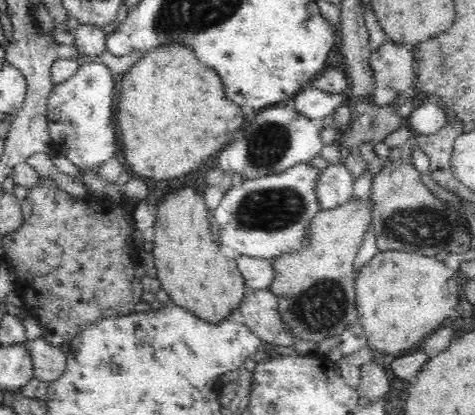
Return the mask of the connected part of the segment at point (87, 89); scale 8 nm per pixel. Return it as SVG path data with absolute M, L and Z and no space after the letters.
M101 62L83 64L79 71L62 84L54 86L48 101L48 130L52 137L54 153L64 154L79 170L88 172L97 170L103 162L111 160L119 152L119 140L113 120L113 98L115 94L114 76L111 70Z

